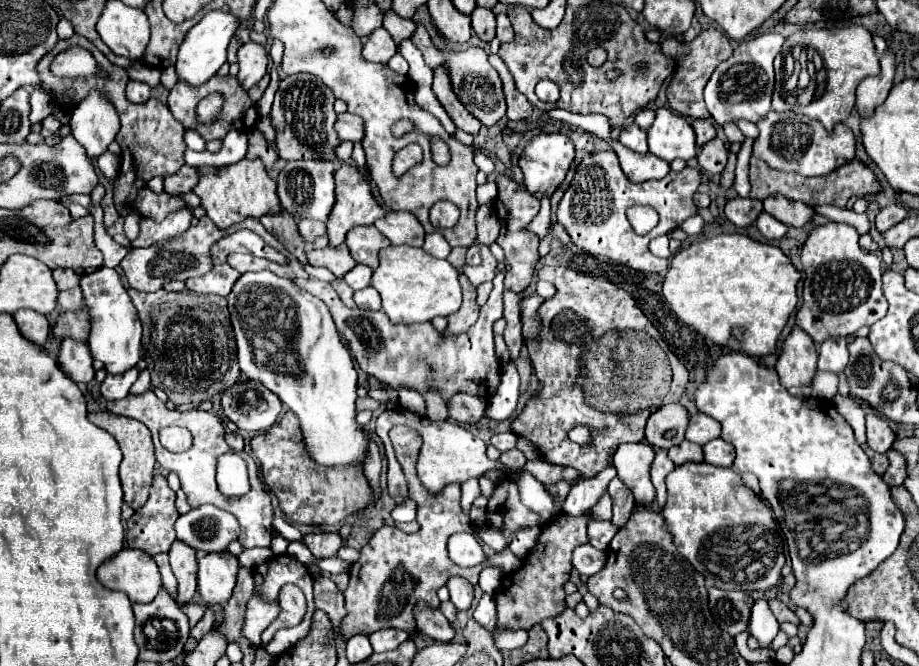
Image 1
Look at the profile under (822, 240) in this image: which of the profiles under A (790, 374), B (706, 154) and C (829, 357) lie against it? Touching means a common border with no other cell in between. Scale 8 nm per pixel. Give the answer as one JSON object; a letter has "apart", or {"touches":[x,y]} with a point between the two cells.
{"A":{"touches":[807,334]},"B":"apart","C":{"touches":[831,337]}}

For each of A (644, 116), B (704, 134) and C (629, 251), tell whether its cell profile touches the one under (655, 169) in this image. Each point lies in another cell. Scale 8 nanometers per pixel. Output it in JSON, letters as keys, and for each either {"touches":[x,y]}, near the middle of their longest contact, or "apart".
{"A":"apart","B":"apart","C":{"touches":[629,178]}}

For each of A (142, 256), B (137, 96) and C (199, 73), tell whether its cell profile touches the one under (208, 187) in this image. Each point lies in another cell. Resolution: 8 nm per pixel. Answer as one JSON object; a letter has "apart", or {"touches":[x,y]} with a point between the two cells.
{"A":{"touches":[212,223]},"B":"apart","C":"apart"}

